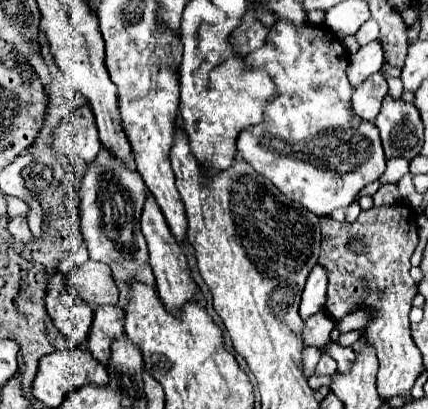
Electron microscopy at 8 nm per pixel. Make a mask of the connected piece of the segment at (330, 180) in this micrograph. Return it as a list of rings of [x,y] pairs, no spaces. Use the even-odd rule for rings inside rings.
[[[277,19],[267,35],[267,41],[261,49],[257,49],[255,53],[249,53],[247,57],[247,65],[249,67],[263,67],[269,71],[269,75],[275,79],[275,85],[277,85],[277,91],[279,91],[279,99],[275,99],[277,103],[269,103],[267,105],[267,115],[265,115],[265,121],[259,125],[259,127],[251,127],[247,131],[243,131],[243,135],[239,135],[239,141],[237,141],[237,151],[241,153],[243,159],[247,159],[247,163],[259,173],[263,175],[267,181],[271,181],[285,197],[289,197],[291,201],[297,201],[301,203],[303,207],[307,207],[309,211],[313,211],[315,215],[327,215],[331,213],[333,209],[339,209],[339,207],[347,207],[355,201],[355,197],[359,195],[359,191],[369,185],[371,181],[377,181],[383,173],[385,173],[385,153],[383,153],[383,147],[381,147],[381,139],[379,139],[379,129],[373,125],[373,123],[367,123],[363,119],[359,119],[353,111],[351,111],[351,95],[353,95],[353,85],[349,83],[347,75],[345,75],[345,69],[347,69],[347,59],[349,59],[349,53],[345,51],[343,43],[327,29],[327,27],[313,27],[313,25],[307,25],[307,27],[299,27],[295,29],[293,23],[287,23],[283,19]]]

